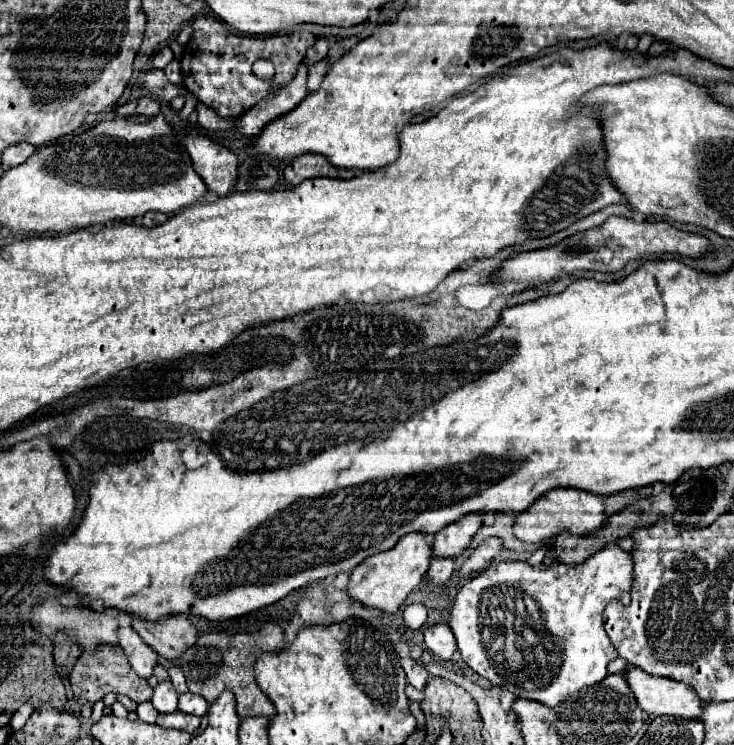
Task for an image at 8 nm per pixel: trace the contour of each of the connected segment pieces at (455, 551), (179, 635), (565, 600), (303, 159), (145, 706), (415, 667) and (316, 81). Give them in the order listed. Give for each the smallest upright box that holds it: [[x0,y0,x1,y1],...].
[[432,514,484,558],[132,614,198,660],[448,542,632,708],[284,154,354,186],[136,702,158,722],[400,656,428,690],[308,58,330,92]]

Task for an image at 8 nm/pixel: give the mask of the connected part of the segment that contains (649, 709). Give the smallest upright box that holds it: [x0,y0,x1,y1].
[624,666,702,718]

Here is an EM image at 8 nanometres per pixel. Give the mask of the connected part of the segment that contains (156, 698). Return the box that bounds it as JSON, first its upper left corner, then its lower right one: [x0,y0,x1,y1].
[150,680,178,714]

